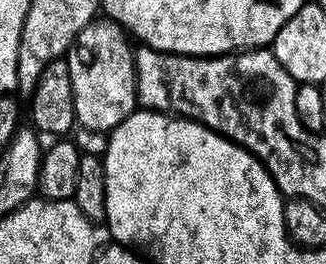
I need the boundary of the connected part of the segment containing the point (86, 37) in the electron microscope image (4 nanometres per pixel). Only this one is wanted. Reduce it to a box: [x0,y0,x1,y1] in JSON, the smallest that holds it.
[66,21,137,133]

